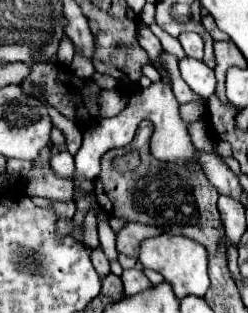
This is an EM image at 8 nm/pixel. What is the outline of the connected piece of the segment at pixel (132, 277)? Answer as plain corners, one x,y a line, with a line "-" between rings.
123,270
121,274
123,286
125,286
125,296
135,296
151,288
151,282
141,270

